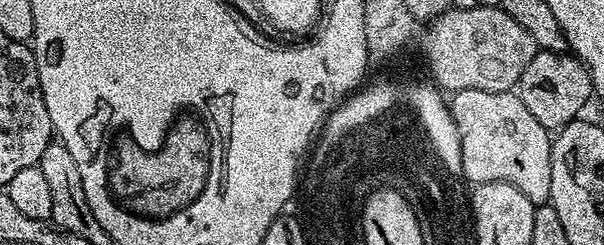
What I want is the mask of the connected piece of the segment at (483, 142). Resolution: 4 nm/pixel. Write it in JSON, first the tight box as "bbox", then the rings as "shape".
{"bbox":[450,88,553,205],"shape":[[[463,88],[461,92],[451,93],[450,109],[460,135],[463,179],[469,185],[489,184],[501,180],[522,190],[522,194],[526,194],[526,198],[530,198],[530,202],[534,205],[549,203],[553,137],[549,129],[544,128],[542,122],[538,122],[538,118],[530,114],[530,110],[526,110],[526,106],[515,91],[487,92]]]}

